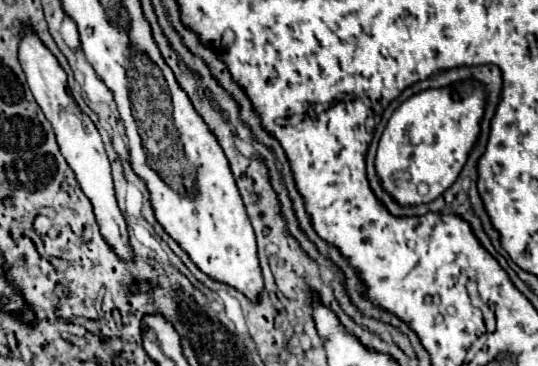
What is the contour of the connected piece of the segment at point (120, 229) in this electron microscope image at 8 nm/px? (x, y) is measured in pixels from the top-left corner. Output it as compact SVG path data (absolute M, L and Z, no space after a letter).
M20 22L20 26L18 26L18 36L20 36L20 40L18 40L18 60L20 60L20 66L26 74L28 86L34 94L34 100L42 108L44 116L52 124L52 128L56 132L58 146L60 146L64 158L68 160L70 168L76 172L80 188L92 200L96 220L100 222L100 232L104 234L106 242L116 250L116 254L120 254L120 258L130 258L132 250L130 250L130 244L128 244L126 222L124 222L124 216L120 214L116 198L114 198L110 162L108 162L102 138L100 138L94 122L74 102L74 98L70 94L70 88L68 88L68 76L66 76L64 68L60 66L56 56L44 46L40 36L24 22Z

